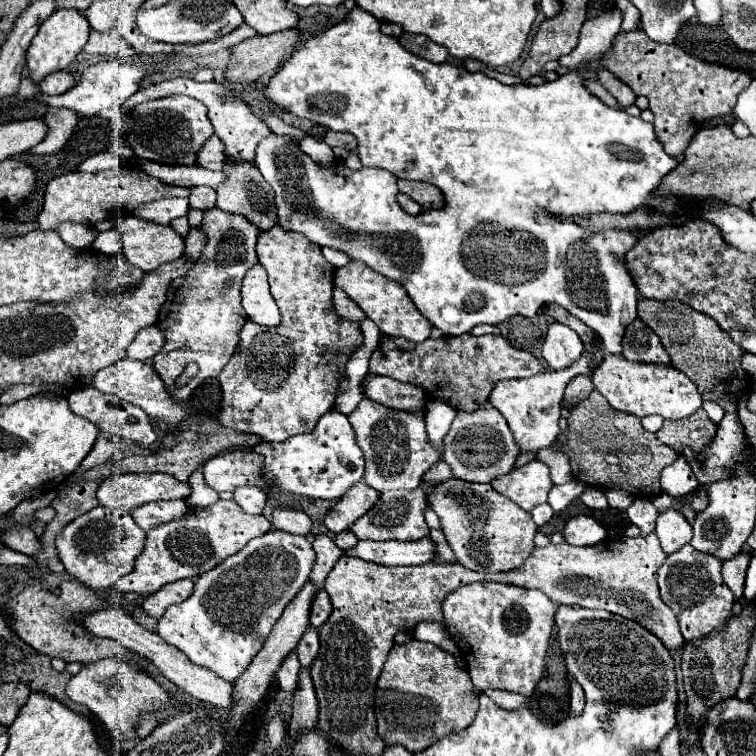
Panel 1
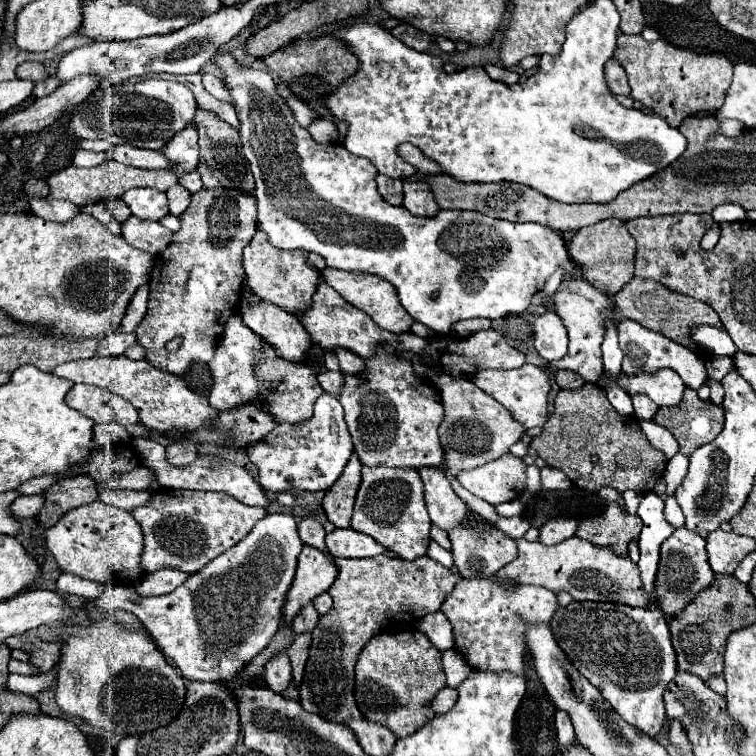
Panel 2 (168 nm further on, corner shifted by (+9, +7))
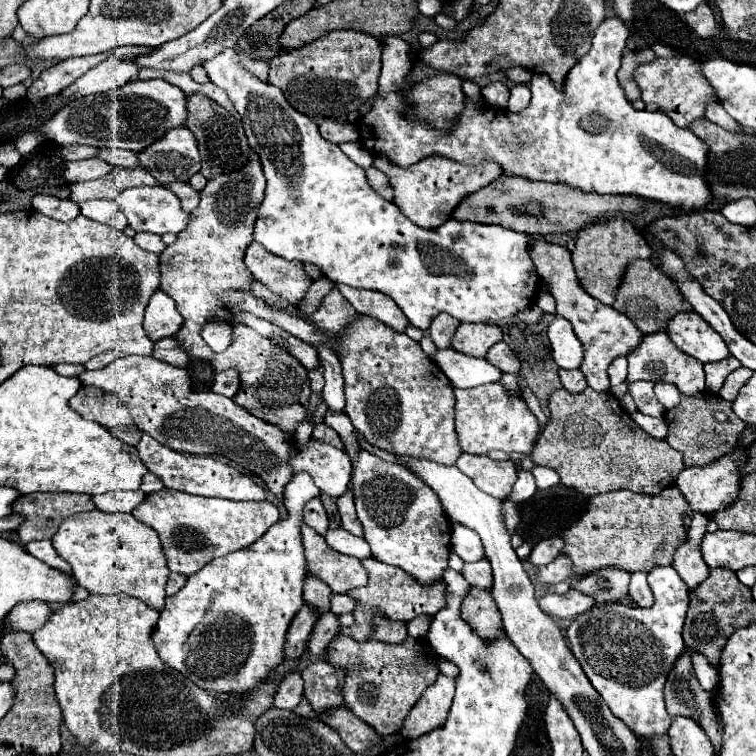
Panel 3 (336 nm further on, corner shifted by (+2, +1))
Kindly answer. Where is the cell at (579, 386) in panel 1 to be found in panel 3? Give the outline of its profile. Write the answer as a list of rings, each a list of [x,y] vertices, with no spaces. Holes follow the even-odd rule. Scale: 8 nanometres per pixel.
[[[559,369],[559,379],[569,393],[581,393],[587,387],[587,381],[581,369]]]

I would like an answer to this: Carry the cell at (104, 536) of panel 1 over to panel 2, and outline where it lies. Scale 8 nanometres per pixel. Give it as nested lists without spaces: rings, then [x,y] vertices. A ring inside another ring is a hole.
[[[96,499],[90,505],[68,511],[60,521],[46,531],[46,547],[52,551],[58,567],[82,579],[104,585],[134,585],[140,581],[142,529],[128,511],[120,511]]]

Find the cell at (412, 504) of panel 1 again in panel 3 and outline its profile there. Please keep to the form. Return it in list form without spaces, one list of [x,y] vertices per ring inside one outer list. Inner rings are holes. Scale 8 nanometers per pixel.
[[[359,451],[353,461],[351,489],[357,517],[363,523],[365,541],[377,561],[397,565],[415,577],[421,585],[443,581],[449,559],[451,521],[445,515],[437,493],[417,475],[399,463],[387,463],[377,455]]]

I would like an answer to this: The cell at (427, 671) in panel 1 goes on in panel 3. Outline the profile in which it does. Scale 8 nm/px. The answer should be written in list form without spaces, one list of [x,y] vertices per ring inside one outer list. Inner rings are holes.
[[[335,635],[323,653],[331,665],[345,667],[345,683],[341,697],[361,721],[371,725],[379,735],[393,735],[401,729],[403,719],[417,703],[421,693],[435,683],[437,655],[425,639],[409,637],[401,645],[387,645],[381,641],[355,641],[349,635]]]

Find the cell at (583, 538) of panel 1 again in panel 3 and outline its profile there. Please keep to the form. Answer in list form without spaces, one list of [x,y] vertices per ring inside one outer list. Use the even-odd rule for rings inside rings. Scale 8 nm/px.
[[[559,537],[543,539],[543,541],[539,541],[539,543],[531,549],[531,555],[529,555],[527,561],[533,563],[535,567],[547,565],[547,563],[551,563],[551,561],[559,555],[561,549],[563,549],[563,539],[559,539]]]

